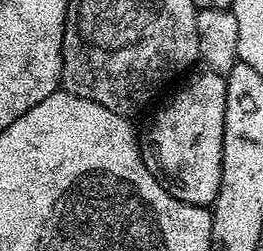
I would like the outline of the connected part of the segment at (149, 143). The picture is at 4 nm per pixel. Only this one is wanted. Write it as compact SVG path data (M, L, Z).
M201 68L158 108L139 134L143 164L178 204L212 207L223 176L223 132L227 108L226 75Z

